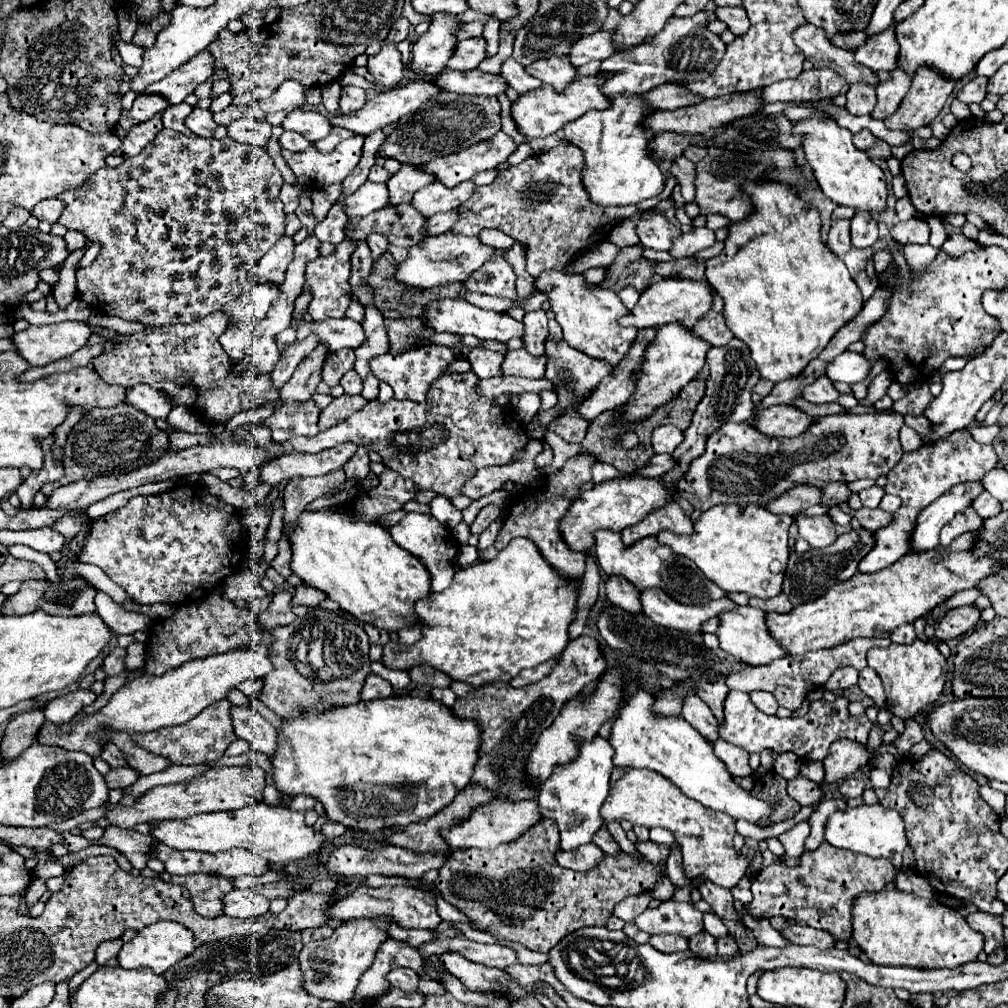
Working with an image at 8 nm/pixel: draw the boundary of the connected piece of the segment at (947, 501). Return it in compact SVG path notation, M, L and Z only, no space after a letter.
M974 480L972 484L958 484L950 492L934 500L928 508L924 508L924 512L920 512L916 520L916 528L912 534L912 550L918 552L936 548L942 526L946 526L954 518L954 514L972 506L972 500L980 492L984 492L980 480Z

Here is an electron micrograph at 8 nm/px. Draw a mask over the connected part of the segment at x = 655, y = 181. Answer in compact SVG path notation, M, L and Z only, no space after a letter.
M614 96L610 108L586 112L564 126L568 142L576 144L584 152L586 166L582 182L596 204L638 204L646 198L658 196L664 190L666 178L648 146L656 132L644 128L644 118L652 112L654 108L644 104L640 96Z

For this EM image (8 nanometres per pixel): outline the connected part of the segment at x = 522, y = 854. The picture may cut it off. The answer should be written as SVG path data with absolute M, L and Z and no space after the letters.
M544 818L528 832L524 832L520 840L504 844L492 852L484 852L478 848L452 850L444 866L438 870L440 876L434 882L434 886L444 900L460 908L460 912L464 912L472 920L472 924L476 924L476 930L488 928L488 934L492 934L498 940L520 942L522 946L534 952L548 952L550 948L554 948L554 944L558 944L558 940L562 940L566 934L578 928L606 926L608 918L614 912L614 906L620 900L640 892L648 892L664 872L664 868L656 868L648 860L640 862L624 852L618 858L604 856L602 862L588 872L572 872L556 862L554 856L558 850L560 850L560 832L556 828L556 822Z

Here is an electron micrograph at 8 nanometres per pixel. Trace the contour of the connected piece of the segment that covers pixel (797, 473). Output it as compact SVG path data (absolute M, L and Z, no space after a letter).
M836 414L836 416L822 416L818 424L812 424L804 434L796 438L772 438L756 432L748 422L744 424L724 424L714 430L706 442L706 450L700 458L696 458L688 472L678 480L678 496L688 500L696 510L706 512L718 504L758 504L766 506L768 502L776 500L780 494L790 490L798 484L812 484L812 486L826 486L834 480L854 482L860 478L878 478L888 474L892 466L902 456L902 446L898 432L904 426L902 414Z

